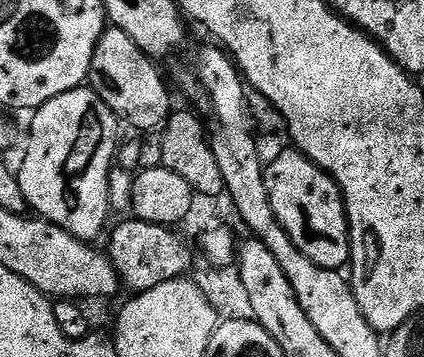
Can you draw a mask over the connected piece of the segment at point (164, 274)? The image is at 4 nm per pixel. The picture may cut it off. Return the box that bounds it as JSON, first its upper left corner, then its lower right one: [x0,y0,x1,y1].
[108,218,194,293]

